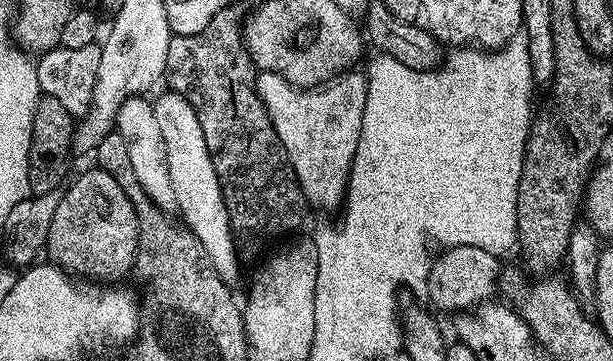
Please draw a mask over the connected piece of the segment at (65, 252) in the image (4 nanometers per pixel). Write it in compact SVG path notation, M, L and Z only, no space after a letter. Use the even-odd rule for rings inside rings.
M100 169L85 171L57 200L47 233L47 255L62 271L85 281L109 285L133 271L139 245L139 221L127 193ZM82 275L82 277L80 276Z

